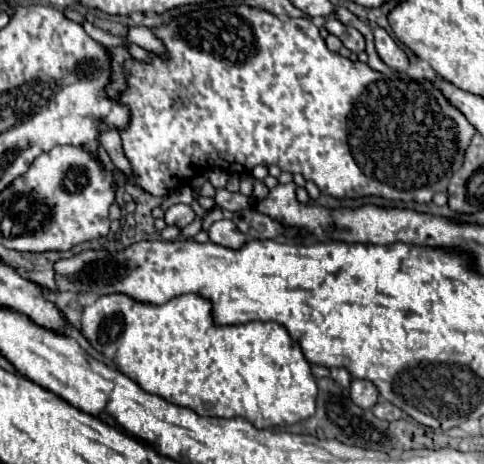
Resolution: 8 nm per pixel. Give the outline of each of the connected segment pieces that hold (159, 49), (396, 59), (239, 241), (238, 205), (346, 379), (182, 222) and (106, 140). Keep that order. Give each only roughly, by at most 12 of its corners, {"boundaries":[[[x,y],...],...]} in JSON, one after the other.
{"boundaries":[[[143,26],[127,30],[127,40],[163,56],[161,40]],[[383,28],[373,30],[379,58],[393,70],[405,72],[409,60]],[[231,220],[213,222],[209,240],[235,250],[245,236]],[[216,189],[217,205],[234,213],[252,206],[252,198]],[[331,368],[329,374],[341,388],[349,388],[351,374],[345,368]],[[173,204],[165,210],[169,226],[183,228],[195,216],[187,210],[187,204]],[[101,130],[99,142],[125,176],[131,174],[115,130]]]}

